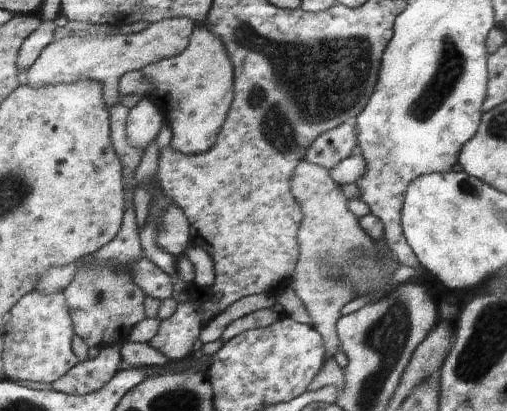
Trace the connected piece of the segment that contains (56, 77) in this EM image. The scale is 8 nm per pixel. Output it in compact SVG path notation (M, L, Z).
M165 19L147 25L141 32L128 35L94 34L93 36L69 35L51 41L22 77L22 83L38 87L66 83L78 78L88 78L102 82L103 98L108 108L118 98L118 80L129 71L140 71L149 63L177 56L187 48L189 37L197 24L193 19Z

